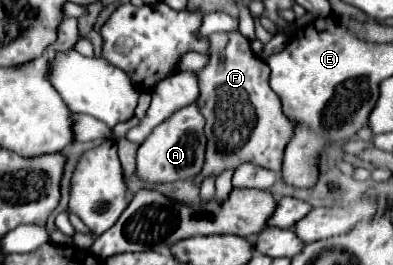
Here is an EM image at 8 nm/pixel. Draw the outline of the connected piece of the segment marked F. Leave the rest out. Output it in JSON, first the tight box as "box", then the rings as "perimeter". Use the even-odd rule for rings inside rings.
{"box":[194,30,294,184],"perimeter":[[[240,30],[212,34],[210,52],[208,66],[198,72],[200,96],[196,100],[206,118],[208,148],[206,164],[194,182],[200,184],[208,174],[218,176],[226,168],[236,168],[242,162],[256,162],[280,172],[282,152],[286,150],[290,136],[294,136],[294,126],[282,112],[278,96],[270,90],[270,70],[266,62],[250,50],[250,42],[240,34]]]}

